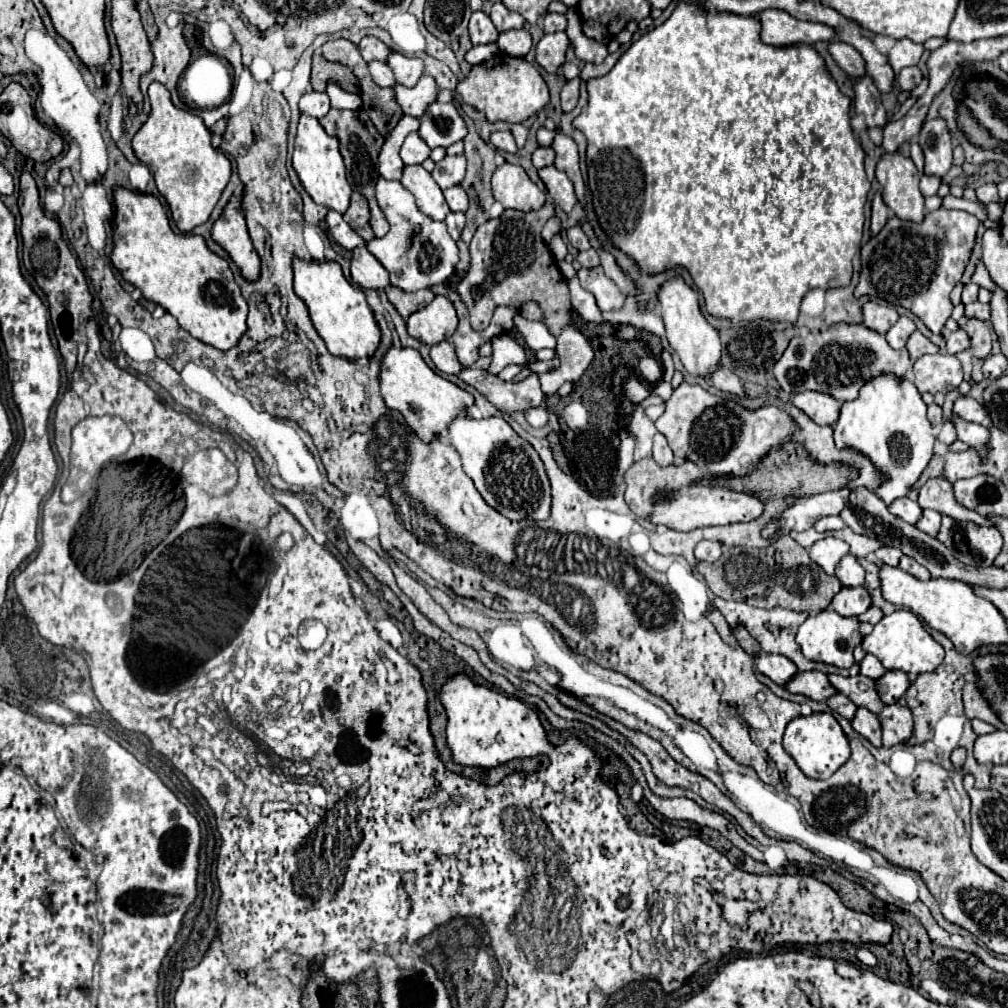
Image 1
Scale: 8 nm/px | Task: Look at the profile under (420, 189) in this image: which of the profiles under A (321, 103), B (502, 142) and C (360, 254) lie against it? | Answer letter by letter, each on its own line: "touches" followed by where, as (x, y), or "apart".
A: apart
B: apart
C: apart

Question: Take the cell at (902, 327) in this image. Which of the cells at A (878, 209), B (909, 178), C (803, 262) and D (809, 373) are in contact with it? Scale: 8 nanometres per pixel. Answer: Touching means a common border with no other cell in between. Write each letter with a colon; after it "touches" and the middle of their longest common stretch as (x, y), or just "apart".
A: apart
B: apart
C: apart
D: touches (891, 346)

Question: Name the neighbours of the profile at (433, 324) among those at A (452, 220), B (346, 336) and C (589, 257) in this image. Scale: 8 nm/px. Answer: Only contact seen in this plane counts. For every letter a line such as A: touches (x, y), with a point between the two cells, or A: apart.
A: apart
B: apart
C: apart

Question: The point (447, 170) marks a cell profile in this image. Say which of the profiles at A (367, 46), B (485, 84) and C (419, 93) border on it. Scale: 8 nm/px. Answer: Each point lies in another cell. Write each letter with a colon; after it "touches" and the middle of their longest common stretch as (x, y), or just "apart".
A: apart
B: apart
C: apart

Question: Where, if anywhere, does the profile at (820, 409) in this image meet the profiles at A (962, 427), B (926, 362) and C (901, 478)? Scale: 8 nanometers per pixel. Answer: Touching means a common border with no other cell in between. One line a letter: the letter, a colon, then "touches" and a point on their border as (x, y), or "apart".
A: apart
B: apart
C: touches (838, 414)

